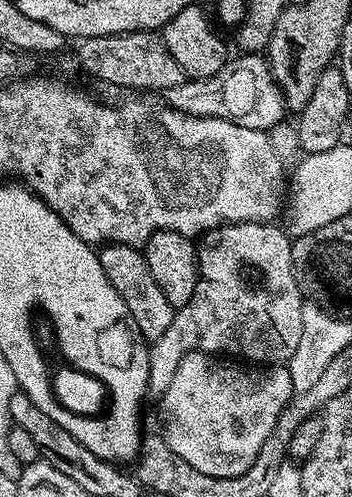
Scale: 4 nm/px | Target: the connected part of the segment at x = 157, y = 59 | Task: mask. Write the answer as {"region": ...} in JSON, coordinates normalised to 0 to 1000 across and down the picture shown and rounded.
{"region":[[[378,60],[361,68],[239,76],[219,87],[222,125],[267,157],[313,173],[349,173],[358,181],[449,181],[531,163],[531,153],[500,129],[489,105],[466,89],[457,66],[432,60]]]}

